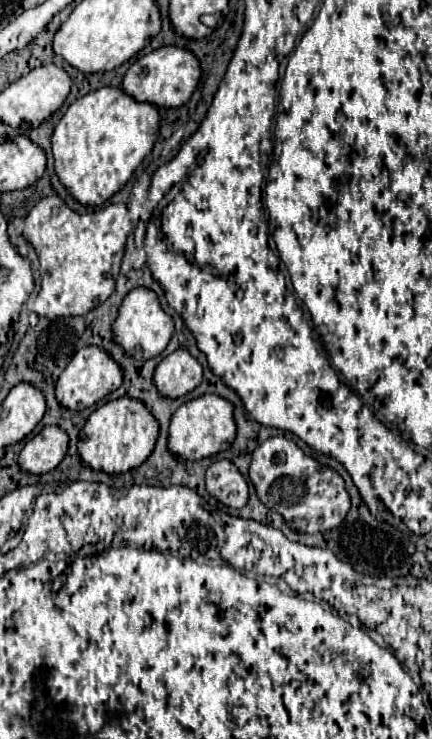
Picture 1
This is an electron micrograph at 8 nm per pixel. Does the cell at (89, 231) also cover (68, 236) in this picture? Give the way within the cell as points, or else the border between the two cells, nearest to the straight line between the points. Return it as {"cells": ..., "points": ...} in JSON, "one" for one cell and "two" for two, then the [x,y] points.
{"cells":"one","points":[[73,245]]}

